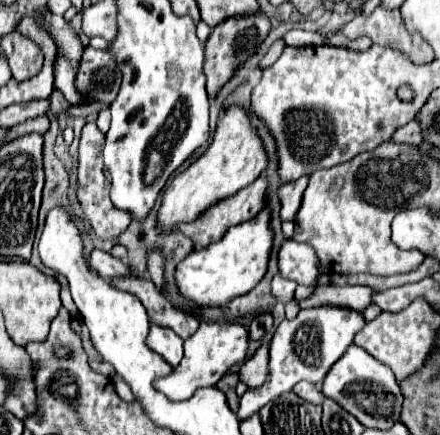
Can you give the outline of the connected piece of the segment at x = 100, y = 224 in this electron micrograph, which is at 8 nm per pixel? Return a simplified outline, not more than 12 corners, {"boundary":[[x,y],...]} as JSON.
{"boundary":[[87,122],[79,140],[77,198],[97,238],[117,238],[131,214],[113,208],[105,134]]}

